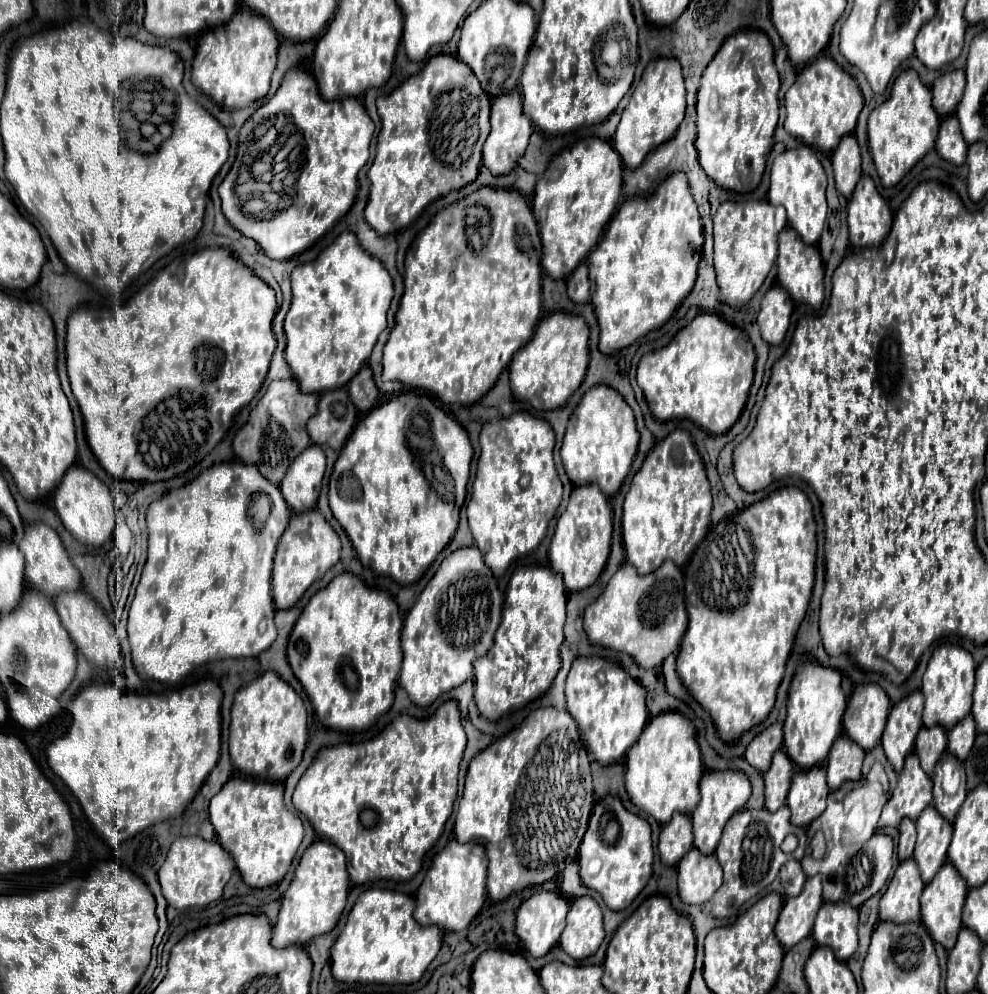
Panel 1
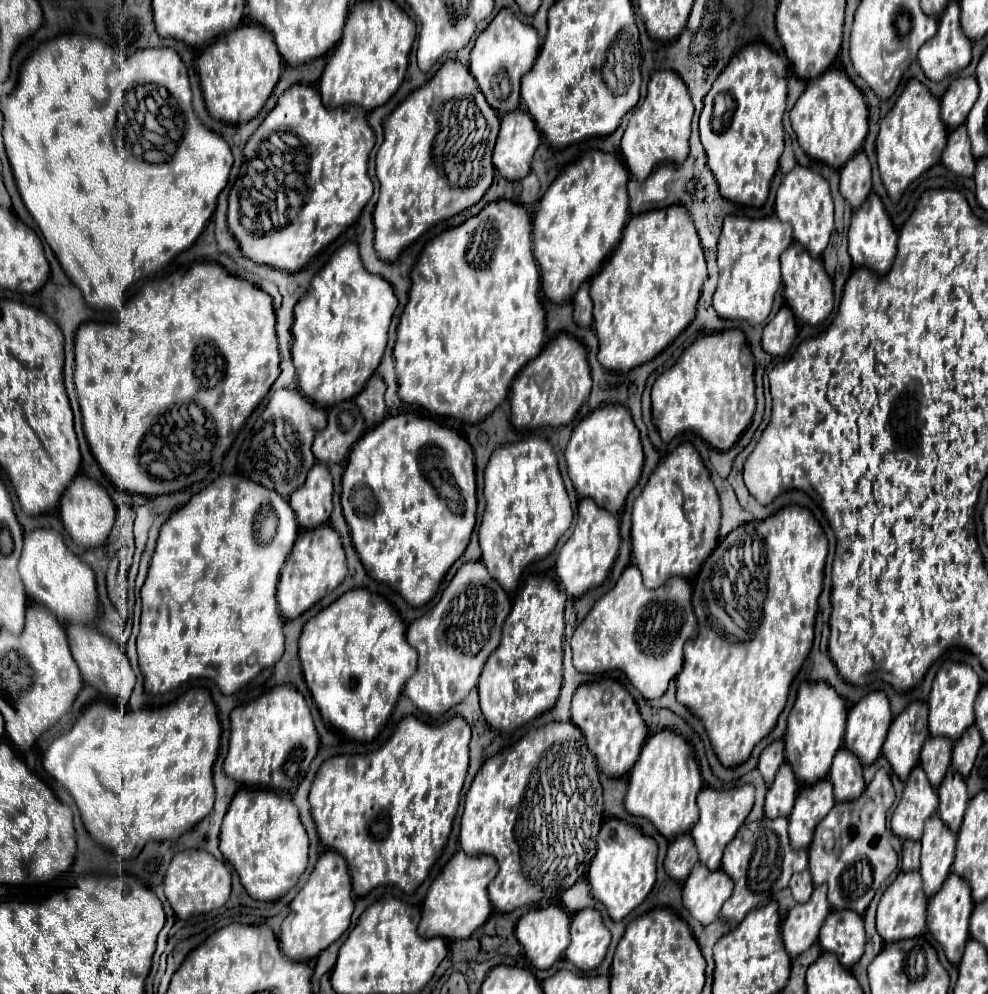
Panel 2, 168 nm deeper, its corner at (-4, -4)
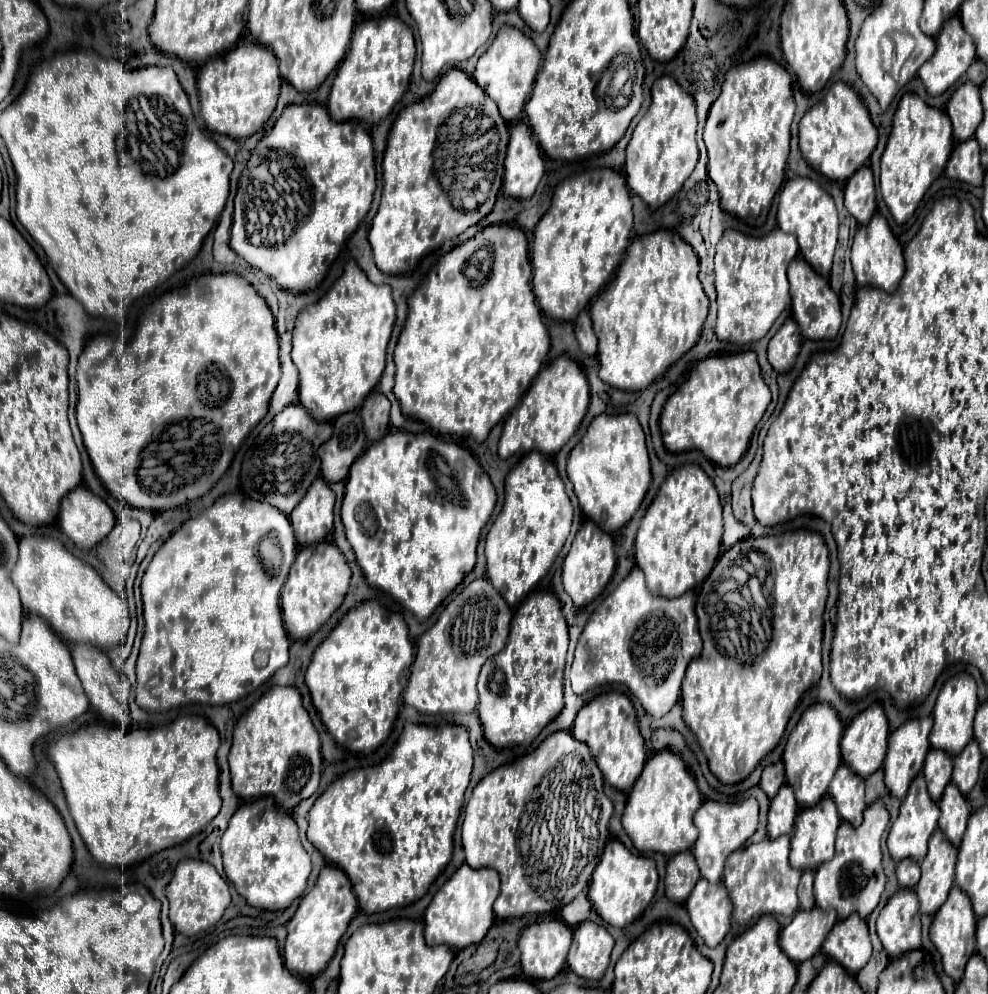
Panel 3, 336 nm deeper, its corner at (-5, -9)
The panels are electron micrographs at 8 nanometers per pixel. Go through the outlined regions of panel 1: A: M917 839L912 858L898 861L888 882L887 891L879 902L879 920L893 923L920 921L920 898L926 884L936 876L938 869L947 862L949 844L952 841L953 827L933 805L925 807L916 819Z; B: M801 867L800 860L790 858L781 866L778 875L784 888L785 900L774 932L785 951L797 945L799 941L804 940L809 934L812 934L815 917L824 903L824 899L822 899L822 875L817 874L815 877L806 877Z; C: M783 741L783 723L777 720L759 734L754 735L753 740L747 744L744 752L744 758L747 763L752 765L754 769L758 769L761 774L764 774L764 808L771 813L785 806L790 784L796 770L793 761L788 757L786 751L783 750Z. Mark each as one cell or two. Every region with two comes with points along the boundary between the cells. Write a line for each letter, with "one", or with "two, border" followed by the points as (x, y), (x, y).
A: two, border (911, 858), (917, 865), (920, 877), (926, 883)
B: two, border (808, 877), (804, 881), (802, 889), (796, 895), (785, 898)
C: two, border (782, 748), (771, 757), (768, 769), (763, 773)

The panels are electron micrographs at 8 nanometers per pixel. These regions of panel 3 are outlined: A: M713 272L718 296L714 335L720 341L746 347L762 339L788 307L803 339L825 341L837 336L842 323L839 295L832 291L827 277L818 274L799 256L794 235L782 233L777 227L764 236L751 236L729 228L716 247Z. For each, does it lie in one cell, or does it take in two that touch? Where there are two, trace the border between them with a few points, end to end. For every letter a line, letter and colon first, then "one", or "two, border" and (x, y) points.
A: two, border (798, 256), (786, 267), (790, 306)

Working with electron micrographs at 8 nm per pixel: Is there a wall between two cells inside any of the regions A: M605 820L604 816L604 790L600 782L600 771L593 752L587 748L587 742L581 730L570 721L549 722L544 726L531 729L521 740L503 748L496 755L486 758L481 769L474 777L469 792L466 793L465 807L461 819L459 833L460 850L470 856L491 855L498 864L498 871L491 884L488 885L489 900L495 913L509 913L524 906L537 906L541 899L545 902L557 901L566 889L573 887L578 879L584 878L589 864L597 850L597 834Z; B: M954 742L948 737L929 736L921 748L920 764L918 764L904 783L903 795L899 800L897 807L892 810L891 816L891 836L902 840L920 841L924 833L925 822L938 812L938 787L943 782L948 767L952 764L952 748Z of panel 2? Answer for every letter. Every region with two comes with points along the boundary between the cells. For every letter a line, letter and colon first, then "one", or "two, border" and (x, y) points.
A: one
B: two, border (920, 764), (928, 782), (936, 790)

